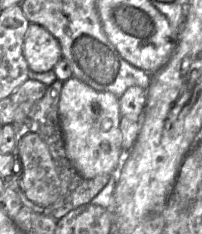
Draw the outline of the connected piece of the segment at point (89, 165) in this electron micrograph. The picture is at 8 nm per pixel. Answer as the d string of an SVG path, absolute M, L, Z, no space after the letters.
M74 76L63 83L59 100L59 120L65 149L77 172L85 179L116 174L123 162L122 135L119 124L119 98L97 91Z

